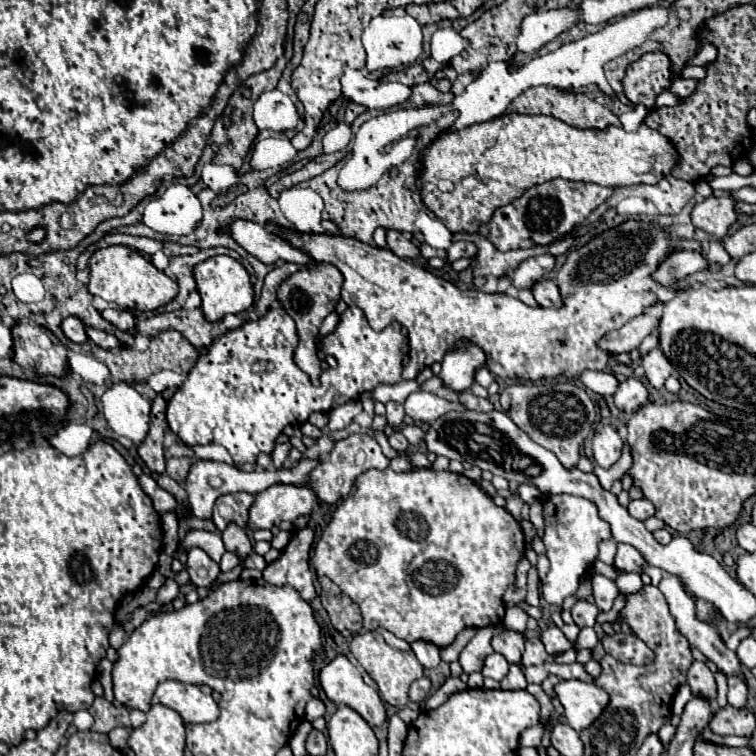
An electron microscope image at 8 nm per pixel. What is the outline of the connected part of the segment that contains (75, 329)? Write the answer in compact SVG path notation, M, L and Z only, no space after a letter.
M68 316L62 322L62 332L66 334L66 338L70 338L76 344L84 344L88 340L86 336L86 326L82 324L82 320L78 316Z

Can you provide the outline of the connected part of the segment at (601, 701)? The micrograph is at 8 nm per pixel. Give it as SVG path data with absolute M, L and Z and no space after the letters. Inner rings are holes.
M560 680L554 686L554 692L564 706L564 718L578 732L588 728L608 704L608 694L594 682Z

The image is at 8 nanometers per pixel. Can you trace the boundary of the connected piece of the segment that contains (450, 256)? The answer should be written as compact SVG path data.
M454 242L448 250L446 250L446 260L454 262L458 258L474 258L474 244L472 242Z

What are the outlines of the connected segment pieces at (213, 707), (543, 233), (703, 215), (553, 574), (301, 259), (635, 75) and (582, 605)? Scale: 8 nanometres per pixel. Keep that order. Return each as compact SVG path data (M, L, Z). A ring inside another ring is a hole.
M166 680L158 684L156 698L160 704L176 710L184 722L214 722L220 714L218 704L210 694L204 694L198 686Z
M554 178L544 184L530 186L528 190L522 192L520 198L512 200L506 206L496 208L490 222L478 228L478 234L488 238L502 252L518 250L518 248L532 248L534 244L550 244L556 238L562 238L564 234L568 234L582 220L586 220L588 214L596 206L600 206L610 194L612 194L612 188Z
M726 196L726 198L704 198L698 202L692 210L692 222L694 226L714 234L716 238L724 238L728 234L728 228L736 222L738 214L734 210L736 200Z
M556 494L546 496L542 500L542 506L544 506L542 516L546 524L546 534L542 540L546 544L546 556L550 560L550 572L542 580L540 592L546 598L546 602L560 606L564 598L576 592L580 578L596 560L600 540L612 540L612 532L610 532L610 524L606 524L606 520L598 516L598 510L586 498Z
M236 218L228 226L228 232L236 244L240 244L248 254L252 254L264 264L278 264L278 262L308 264L312 260L308 254L292 248L290 244L286 244L286 240L274 236L268 228L256 222Z
M648 52L626 68L622 88L632 104L644 104L648 110L656 108L656 98L674 84L672 62L664 52Z
M578 600L572 606L572 618L580 628L582 626L594 626L596 616L598 616L598 608L596 608L596 604L590 604L588 600Z

